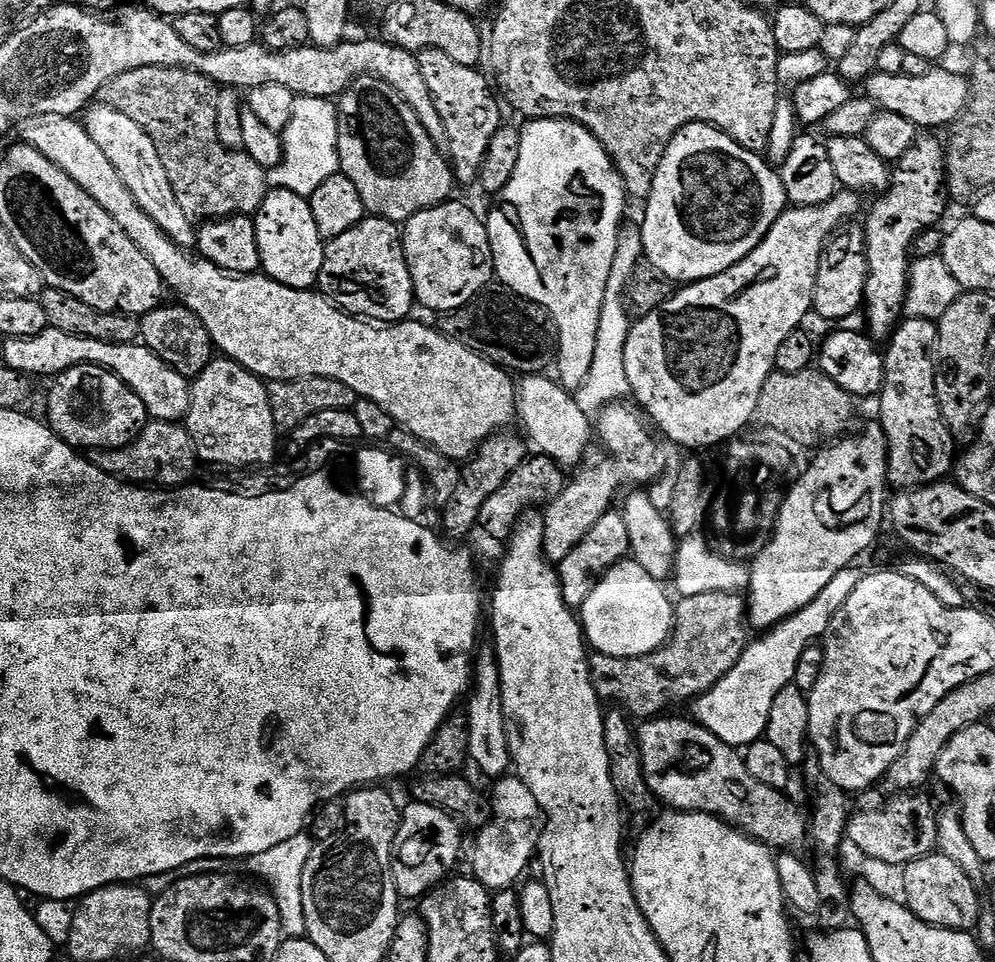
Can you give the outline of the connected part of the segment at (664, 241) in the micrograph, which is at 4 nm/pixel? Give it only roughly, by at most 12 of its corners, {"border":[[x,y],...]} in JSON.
{"border":[[712,124],[672,135],[643,259],[681,285],[764,241],[779,171]]}

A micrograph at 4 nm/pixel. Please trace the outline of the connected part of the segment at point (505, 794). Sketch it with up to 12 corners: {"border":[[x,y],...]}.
{"border":[[519,775],[490,792],[471,875],[508,890],[533,863],[538,802]]}

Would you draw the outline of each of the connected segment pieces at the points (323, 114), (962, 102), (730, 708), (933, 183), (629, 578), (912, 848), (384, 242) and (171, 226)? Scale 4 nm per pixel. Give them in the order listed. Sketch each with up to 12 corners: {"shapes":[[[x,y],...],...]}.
{"shapes":[[[295,97],[269,187],[310,198],[340,172],[339,113]],[[933,67],[922,77],[875,71],[867,95],[909,125],[955,124],[969,81]],[[856,566],[753,639],[694,702],[696,723],[737,750],[768,730],[798,658],[828,635]],[[924,134],[863,221],[863,311],[891,337],[919,232],[944,216],[945,145]],[[635,559],[582,609],[587,643],[634,658],[668,642],[674,604]],[[859,793],[847,839],[880,864],[933,855],[924,794]],[[368,214],[327,241],[318,288],[384,326],[416,291],[397,221]],[[98,100],[87,133],[141,210],[177,247],[195,223],[178,205],[153,135],[131,113]]]}

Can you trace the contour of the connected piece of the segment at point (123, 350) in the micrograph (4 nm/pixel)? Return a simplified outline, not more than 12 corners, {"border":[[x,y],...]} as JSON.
{"border":[[50,326],[8,338],[3,363],[29,378],[110,370],[153,421],[190,410],[189,377],[142,342],[98,342]]}

